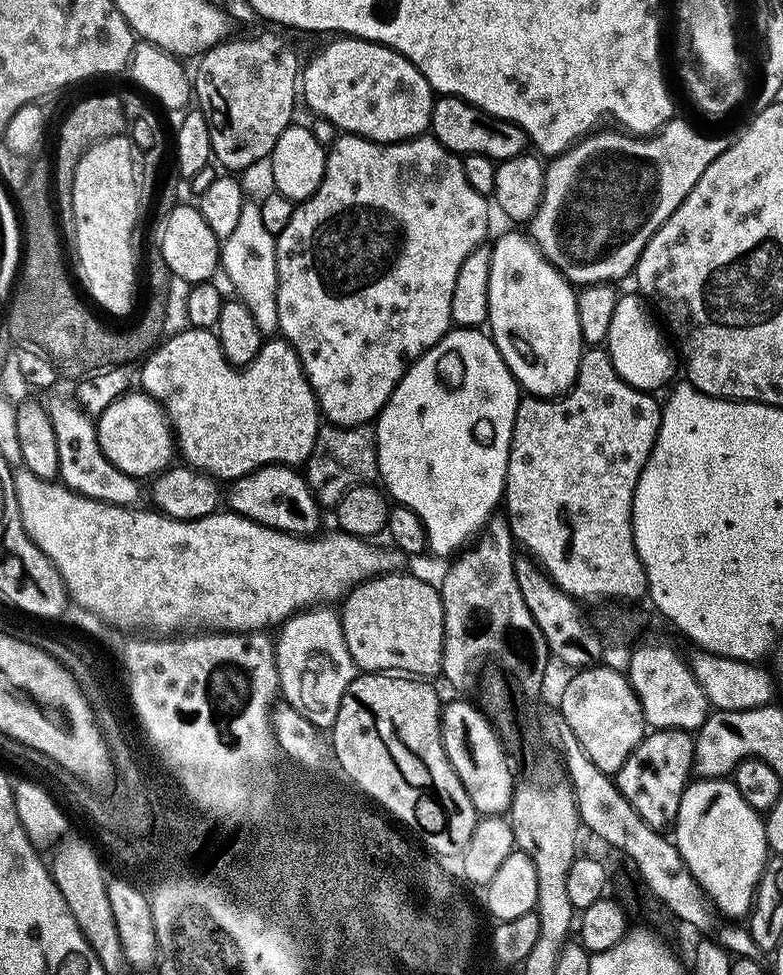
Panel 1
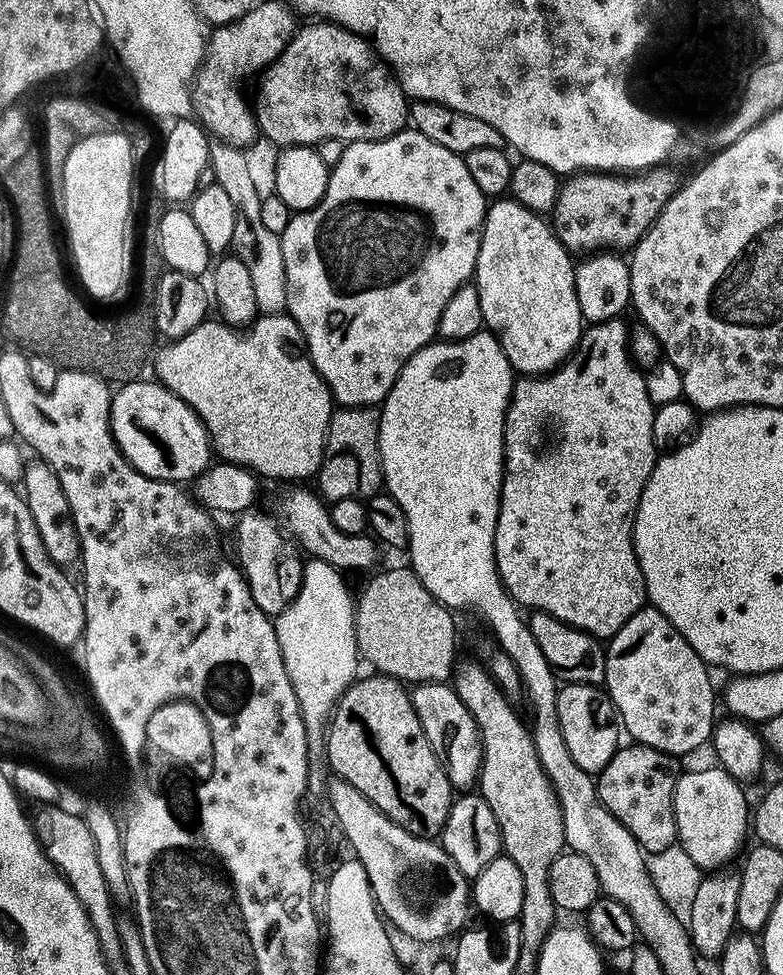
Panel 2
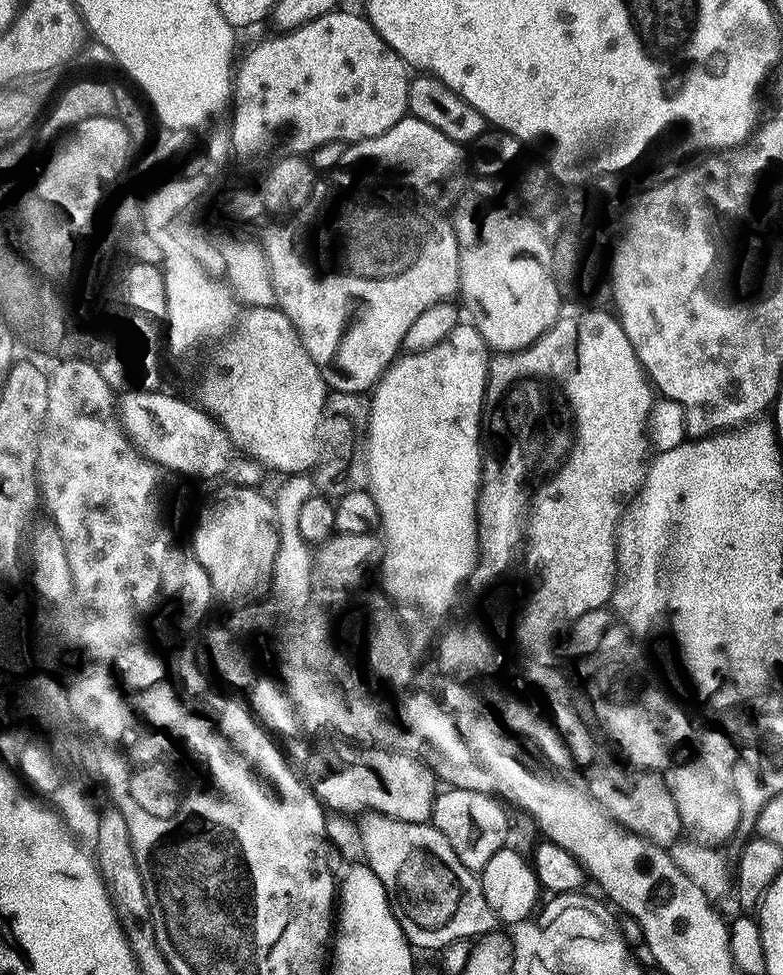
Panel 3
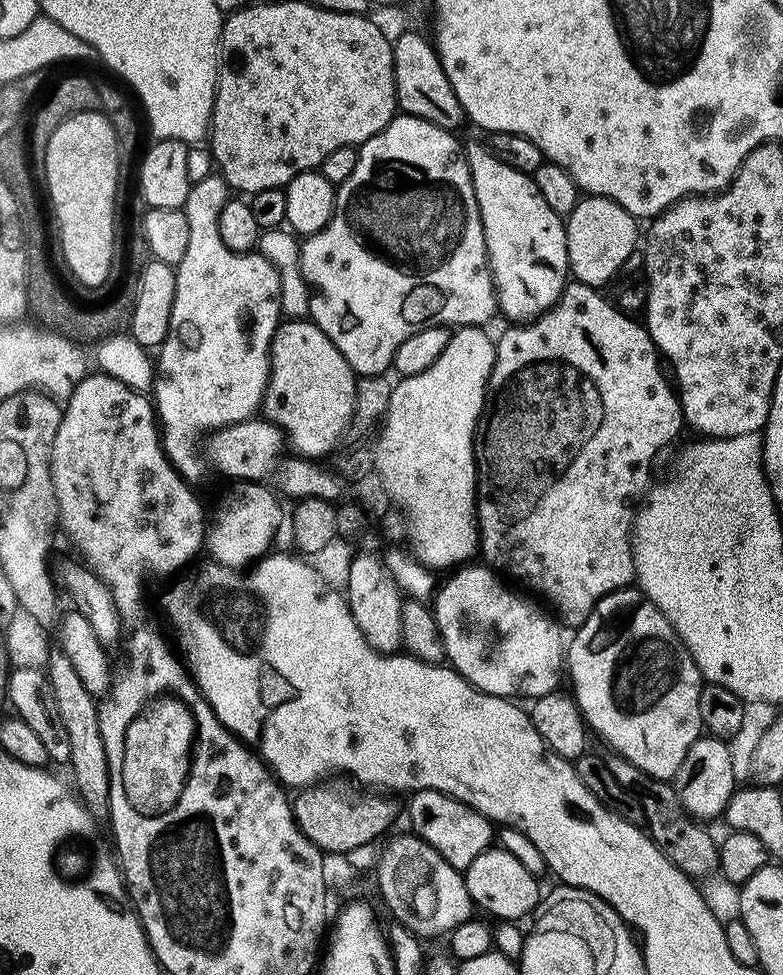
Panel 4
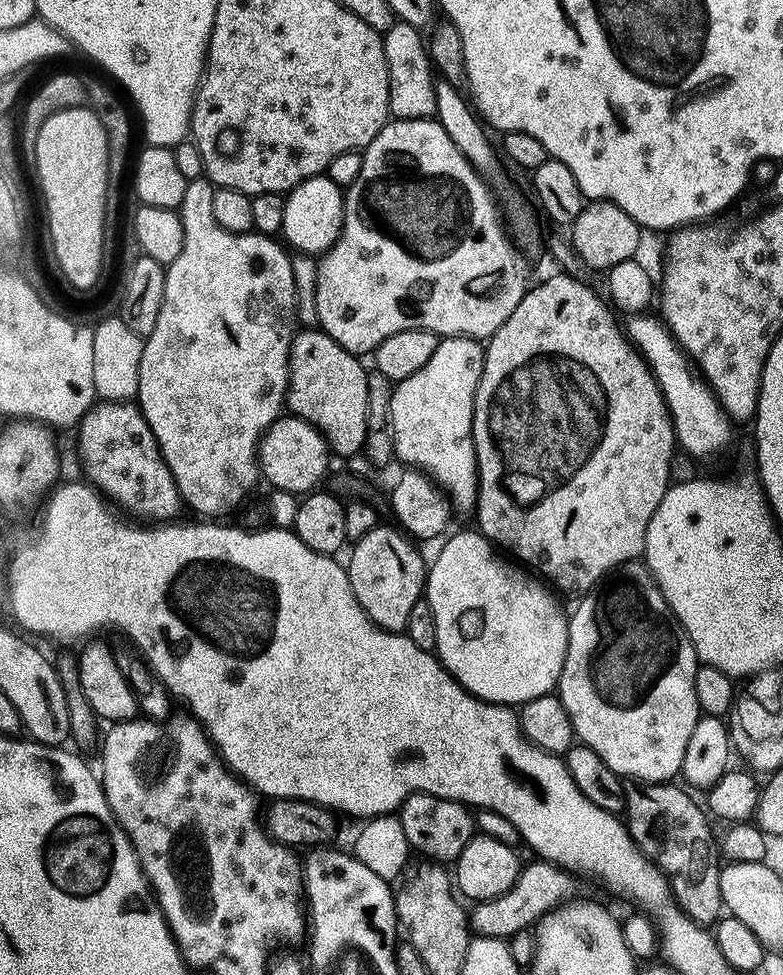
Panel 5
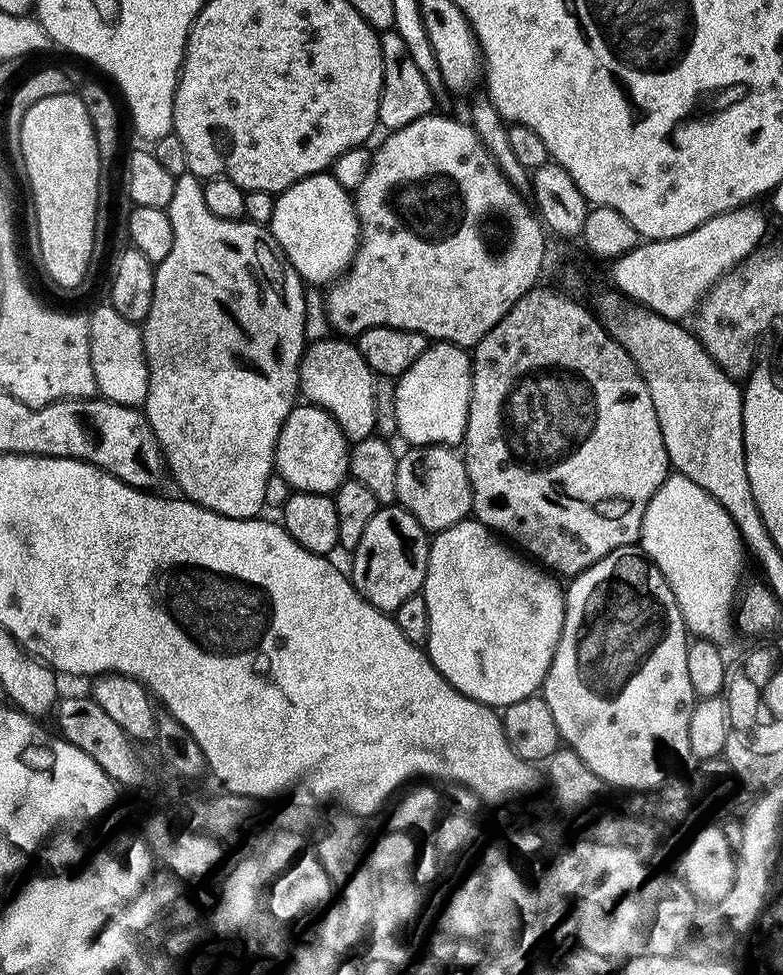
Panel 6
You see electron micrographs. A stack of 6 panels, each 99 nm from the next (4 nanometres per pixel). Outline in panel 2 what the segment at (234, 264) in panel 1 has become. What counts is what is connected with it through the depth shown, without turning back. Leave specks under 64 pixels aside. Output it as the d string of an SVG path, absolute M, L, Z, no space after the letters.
M216 142L210 148L210 165L216 175L215 184L234 202L236 217L234 218L234 234L231 247L235 255L250 270L250 278L254 282L254 295L258 298L260 312L264 314L280 314L287 309L286 302L286 266L282 262L282 246L279 236L270 234L262 223L260 199L253 183L249 179L246 167L245 149L235 148L233 144Z

